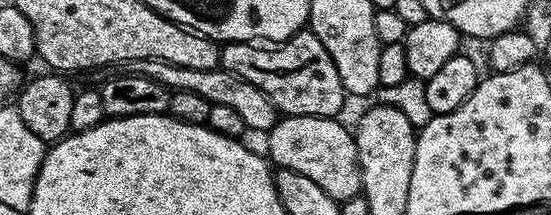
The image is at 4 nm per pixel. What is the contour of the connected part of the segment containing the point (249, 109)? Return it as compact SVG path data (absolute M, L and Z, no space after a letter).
M129 59L125 63L125 71L128 75L140 75L149 77L149 81L157 81L157 85L165 85L168 91L184 91L185 93L197 93L200 97L205 97L212 107L226 105L228 109L234 109L245 121L247 131L263 131L269 133L275 128L277 122L277 112L273 101L257 89L257 85L249 85L241 77L237 77L232 71L225 71L222 67L213 69L185 69L185 65L173 65L169 61L160 59Z

